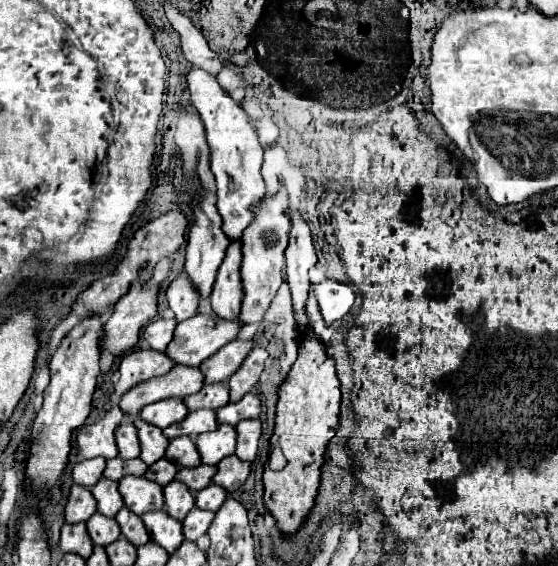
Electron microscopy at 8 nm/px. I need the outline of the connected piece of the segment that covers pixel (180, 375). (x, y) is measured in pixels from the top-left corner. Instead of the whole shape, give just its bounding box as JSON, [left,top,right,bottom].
[119,365,203,417]

